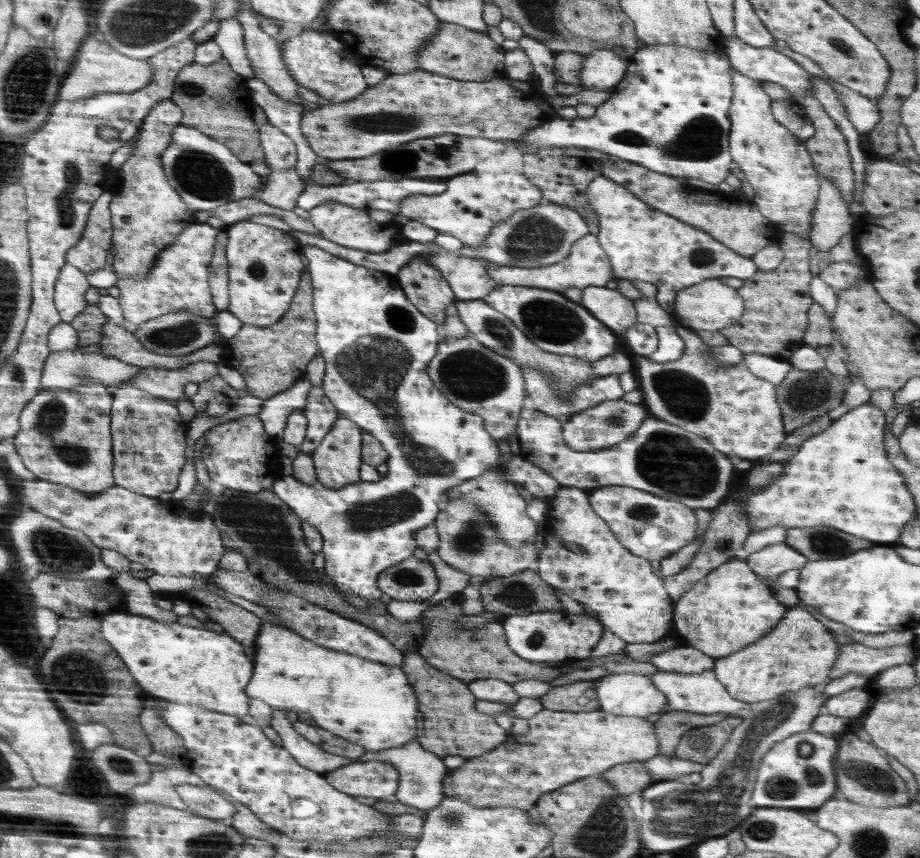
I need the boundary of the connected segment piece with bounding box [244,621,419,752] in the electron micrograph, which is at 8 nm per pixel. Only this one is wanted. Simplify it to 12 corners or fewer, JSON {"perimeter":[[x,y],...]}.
{"perimeter":[[262,622],[250,698],[368,752],[418,737],[401,667]]}

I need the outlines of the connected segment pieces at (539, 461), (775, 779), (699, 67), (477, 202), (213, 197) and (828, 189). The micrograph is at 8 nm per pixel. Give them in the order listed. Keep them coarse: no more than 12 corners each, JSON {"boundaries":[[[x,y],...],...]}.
{"boundaries":[[[524,409],[520,456],[561,486],[636,488],[694,510],[728,499],[732,458],[652,417],[598,451]],[[811,729],[774,744],[750,800],[818,808],[836,792],[836,740]],[[648,45],[592,118],[518,142],[725,182],[725,51]],[[523,172],[462,174],[400,201],[420,222],[482,247],[492,227],[542,202]],[[176,125],[160,162],[190,212],[257,197],[225,144]],[[820,175],[809,242],[822,260],[855,220]]]}

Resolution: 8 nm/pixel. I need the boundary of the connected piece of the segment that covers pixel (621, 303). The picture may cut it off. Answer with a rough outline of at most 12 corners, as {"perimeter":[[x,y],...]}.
{"perimeter":[[588,286],[581,305],[615,334],[637,323],[634,301]]}

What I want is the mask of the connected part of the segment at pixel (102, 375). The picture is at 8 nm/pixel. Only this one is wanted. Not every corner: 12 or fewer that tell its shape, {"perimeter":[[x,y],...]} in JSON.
{"perimeter":[[78,347],[51,352],[40,386],[118,384],[142,367]]}

